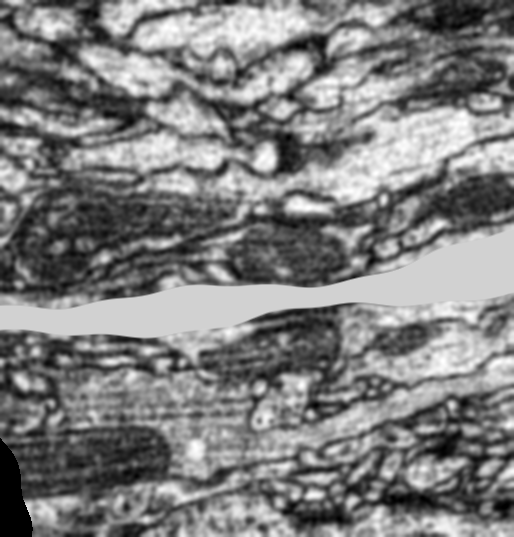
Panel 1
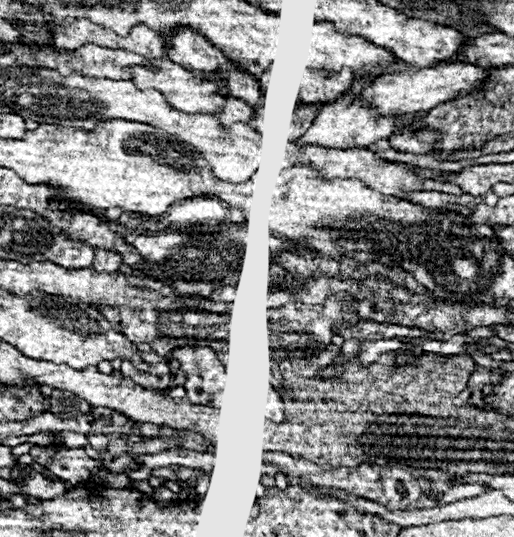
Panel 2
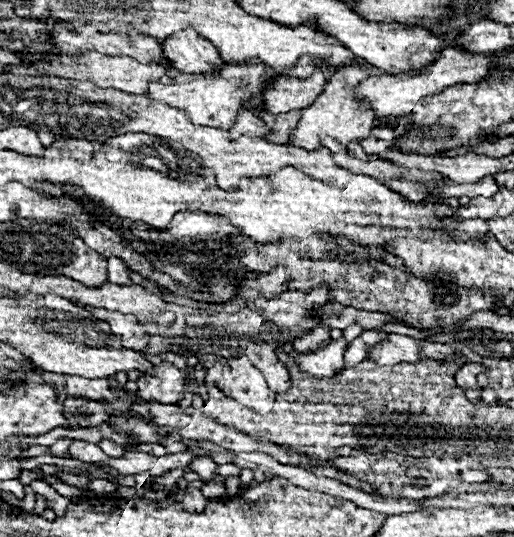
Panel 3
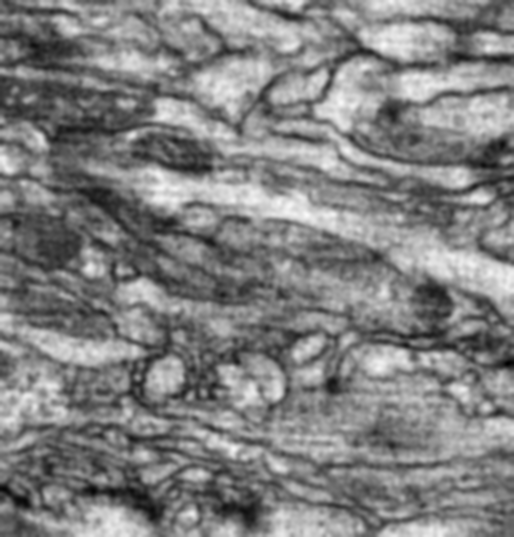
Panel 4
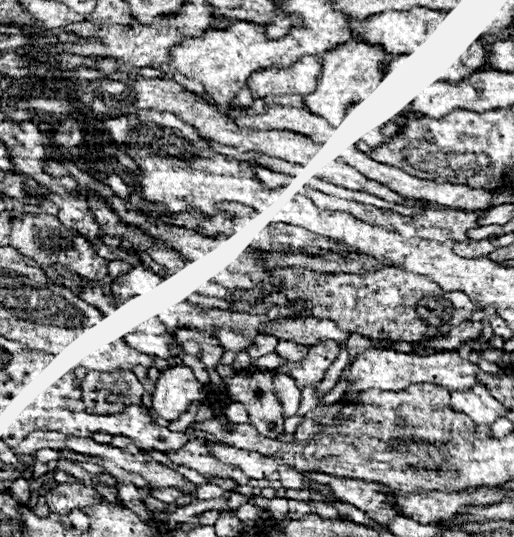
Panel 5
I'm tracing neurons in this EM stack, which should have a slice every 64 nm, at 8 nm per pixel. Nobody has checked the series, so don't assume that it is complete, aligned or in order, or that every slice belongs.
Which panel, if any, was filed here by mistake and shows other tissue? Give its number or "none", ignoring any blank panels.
none

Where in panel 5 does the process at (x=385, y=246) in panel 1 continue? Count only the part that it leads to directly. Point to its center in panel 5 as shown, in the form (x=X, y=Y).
(x=116, y=267)

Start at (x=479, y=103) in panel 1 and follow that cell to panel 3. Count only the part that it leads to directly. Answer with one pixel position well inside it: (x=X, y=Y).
(x=23, y=140)

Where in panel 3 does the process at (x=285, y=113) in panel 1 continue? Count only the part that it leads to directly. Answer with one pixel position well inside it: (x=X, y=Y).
(x=247, y=125)

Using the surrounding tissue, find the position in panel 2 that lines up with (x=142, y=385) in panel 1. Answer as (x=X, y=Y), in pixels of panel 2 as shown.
(x=382, y=367)

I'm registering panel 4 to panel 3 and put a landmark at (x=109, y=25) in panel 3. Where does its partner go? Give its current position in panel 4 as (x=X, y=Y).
(x=115, y=17)

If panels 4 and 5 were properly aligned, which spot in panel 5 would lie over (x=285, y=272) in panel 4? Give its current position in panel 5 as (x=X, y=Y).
(x=292, y=279)

